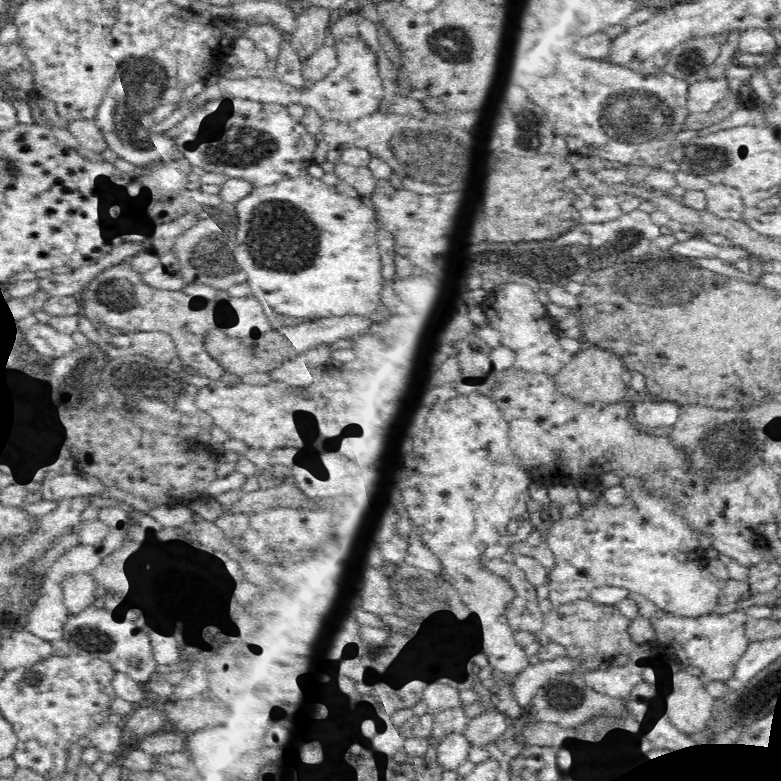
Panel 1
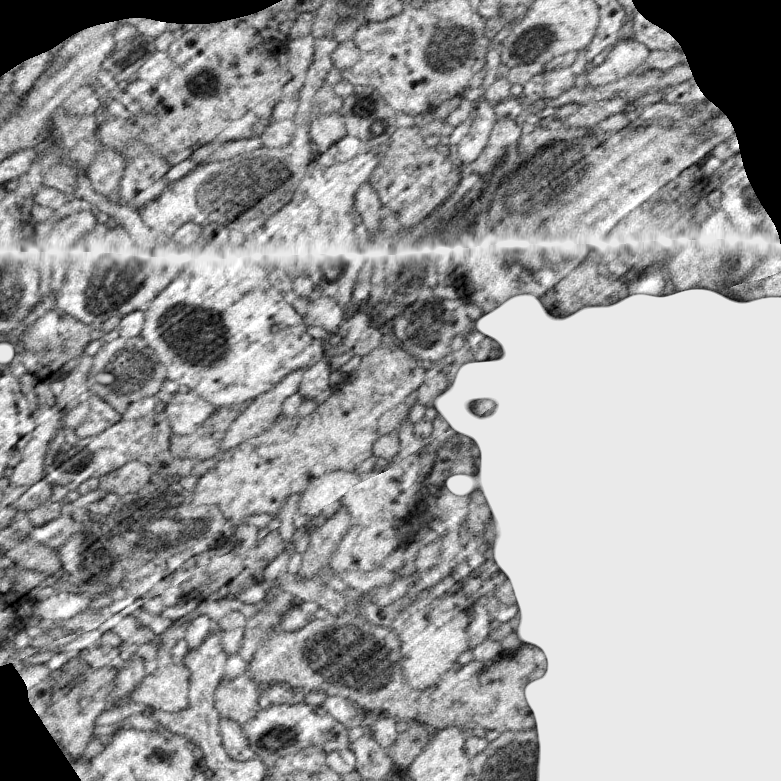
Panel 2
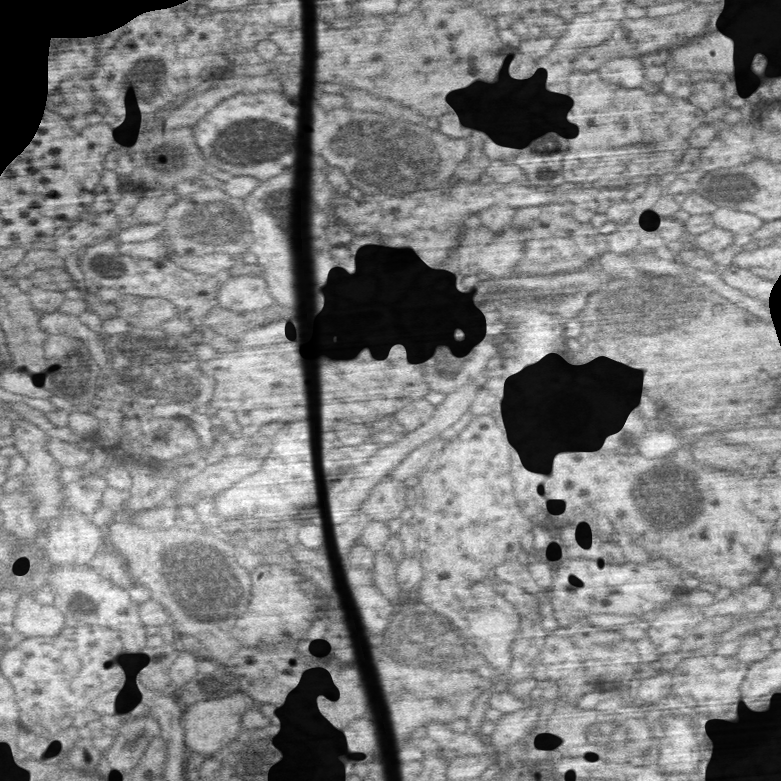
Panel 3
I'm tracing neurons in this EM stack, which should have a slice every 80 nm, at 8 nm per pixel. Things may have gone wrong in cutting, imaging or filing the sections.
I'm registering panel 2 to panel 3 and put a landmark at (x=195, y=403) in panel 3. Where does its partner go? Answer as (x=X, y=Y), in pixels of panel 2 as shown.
(x=214, y=529)

